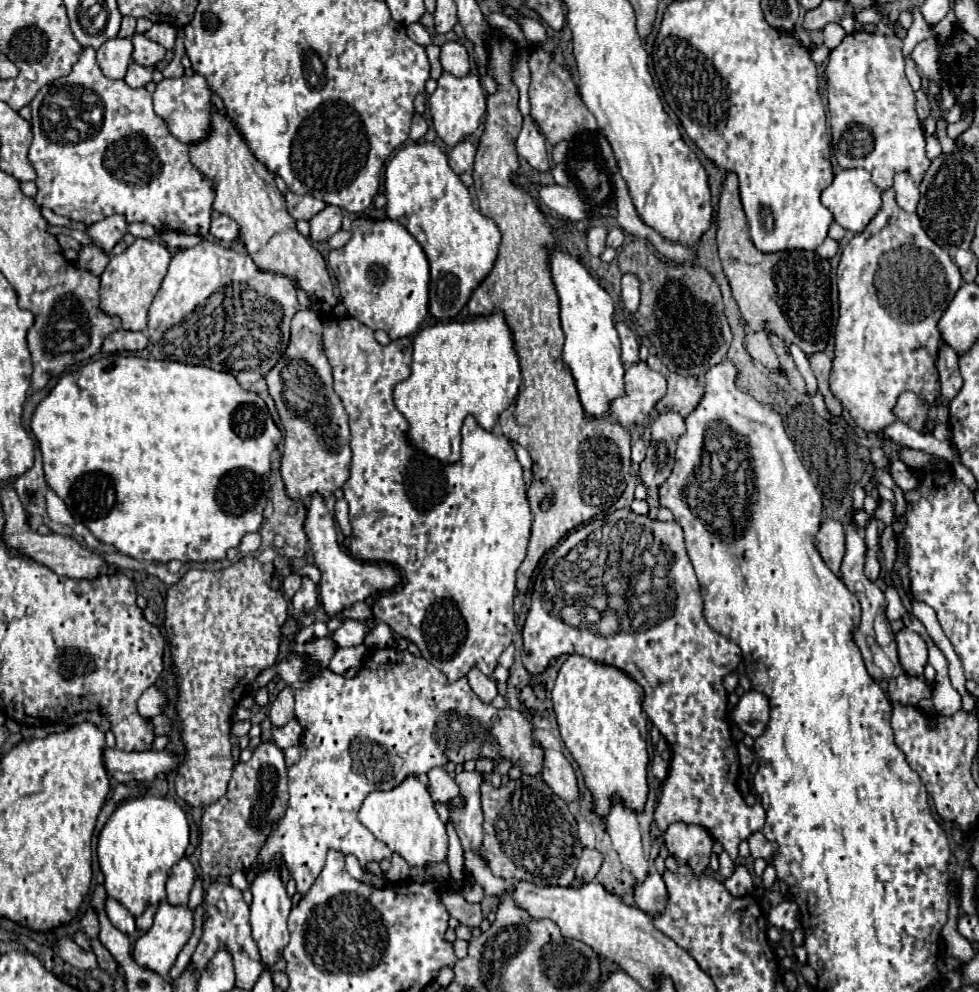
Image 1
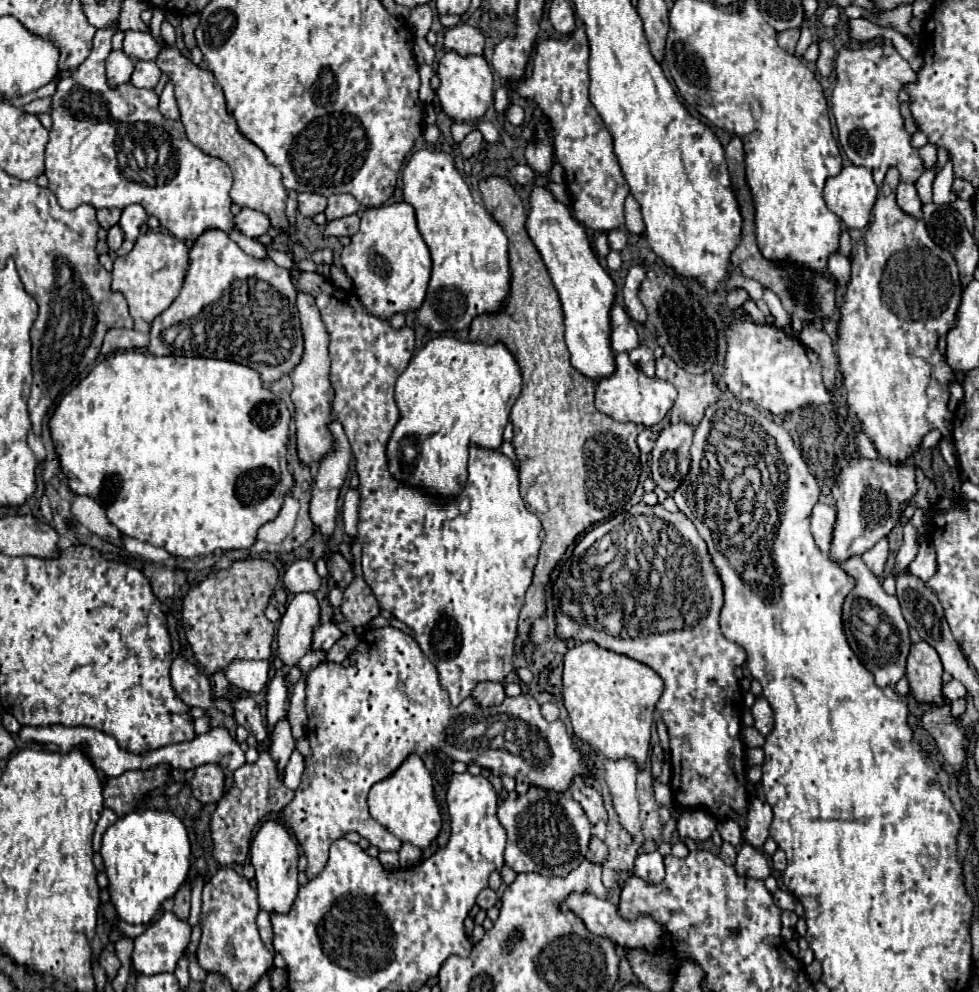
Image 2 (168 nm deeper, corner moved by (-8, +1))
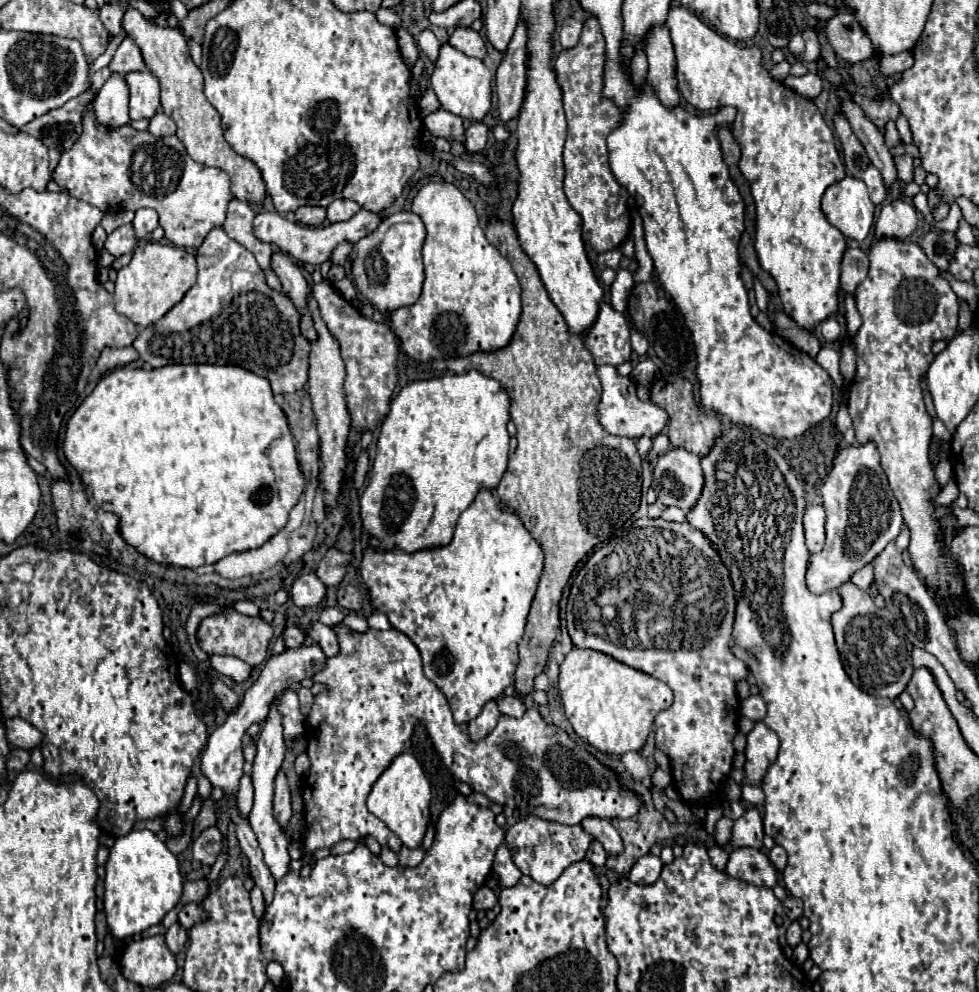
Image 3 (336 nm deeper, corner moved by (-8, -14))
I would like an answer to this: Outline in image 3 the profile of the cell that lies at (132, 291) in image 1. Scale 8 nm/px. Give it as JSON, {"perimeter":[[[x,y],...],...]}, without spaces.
{"perimeter":[[[146,243],[134,249],[134,257],[128,265],[118,269],[116,277],[116,311],[126,315],[140,327],[150,327],[162,319],[174,305],[182,301],[186,291],[196,283],[196,257],[186,249],[162,243]]]}

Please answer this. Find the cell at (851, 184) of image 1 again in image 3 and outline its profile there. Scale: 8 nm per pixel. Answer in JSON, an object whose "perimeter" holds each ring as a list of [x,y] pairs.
{"perimeter":[[[844,177],[828,187],[822,197],[822,211],[834,227],[856,241],[866,239],[874,221],[874,203],[868,189],[864,181],[854,177]]]}

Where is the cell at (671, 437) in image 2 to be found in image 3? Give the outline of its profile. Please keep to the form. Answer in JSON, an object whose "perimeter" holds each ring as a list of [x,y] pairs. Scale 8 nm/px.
{"perimeter":[[[670,449],[658,457],[652,487],[666,507],[688,511],[704,487],[700,457],[686,449]]]}

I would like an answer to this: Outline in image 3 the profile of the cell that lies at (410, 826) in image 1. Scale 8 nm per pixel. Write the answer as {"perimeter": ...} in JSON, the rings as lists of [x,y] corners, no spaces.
{"perimeter":[[[404,753],[398,755],[388,767],[388,771],[384,771],[384,775],[380,775],[380,779],[374,783],[366,805],[370,813],[374,813],[380,821],[386,823],[386,827],[402,841],[404,847],[418,849],[422,847],[430,821],[430,799],[432,799],[430,783],[420,763],[416,761],[414,755]]]}

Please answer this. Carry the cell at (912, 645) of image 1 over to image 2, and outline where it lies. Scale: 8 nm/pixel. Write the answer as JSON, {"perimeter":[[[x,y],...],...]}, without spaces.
{"perimeter":[[[912,644],[906,666],[906,678],[910,682],[910,692],[920,704],[948,704],[948,700],[942,696],[942,672],[944,670],[940,664],[940,656],[930,644]]]}

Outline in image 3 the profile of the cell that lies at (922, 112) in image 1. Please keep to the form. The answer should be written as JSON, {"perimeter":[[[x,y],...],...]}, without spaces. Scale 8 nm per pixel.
{"perimeter":[[[890,121],[890,123],[886,125],[884,139],[886,139],[886,143],[888,143],[890,149],[896,147],[896,145],[902,145],[902,139],[900,139],[900,135],[898,135],[898,129],[896,129],[896,123],[894,123],[894,121]]]}

